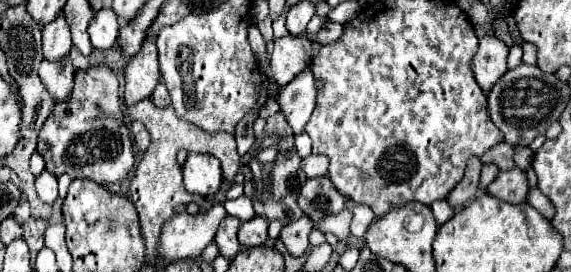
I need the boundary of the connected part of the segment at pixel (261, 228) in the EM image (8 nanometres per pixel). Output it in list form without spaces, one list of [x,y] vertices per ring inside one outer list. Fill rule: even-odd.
[[[259,216],[243,222],[239,228],[239,244],[243,248],[263,246],[267,240],[267,226],[269,226],[269,222],[259,218]]]

